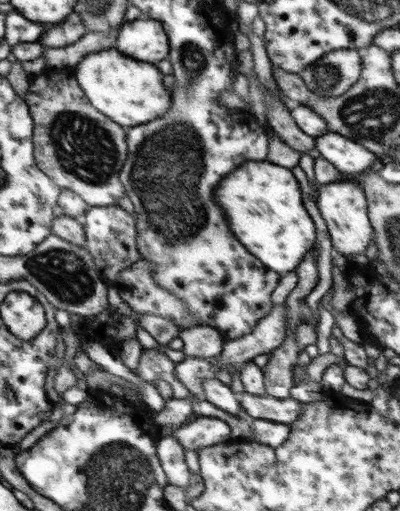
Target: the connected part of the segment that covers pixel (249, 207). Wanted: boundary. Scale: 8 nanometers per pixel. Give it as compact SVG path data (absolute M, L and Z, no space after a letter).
M247 160L218 188L218 202L226 208L230 228L234 228L240 242L278 275L296 270L304 262L306 252L314 249L316 226L302 204L302 192L294 174L282 165Z

